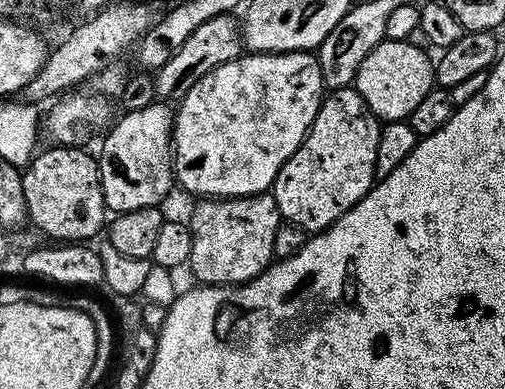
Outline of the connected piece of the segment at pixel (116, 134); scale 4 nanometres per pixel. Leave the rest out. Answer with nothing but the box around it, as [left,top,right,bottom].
[97,101,175,212]

